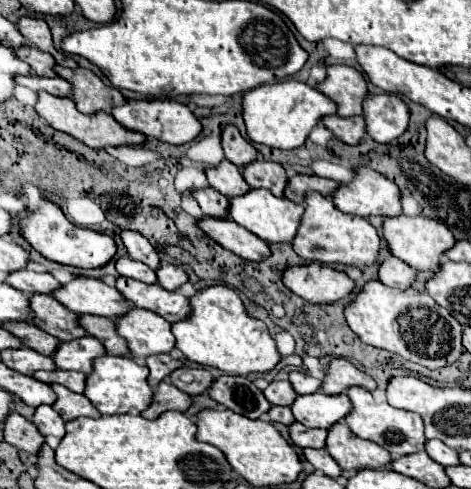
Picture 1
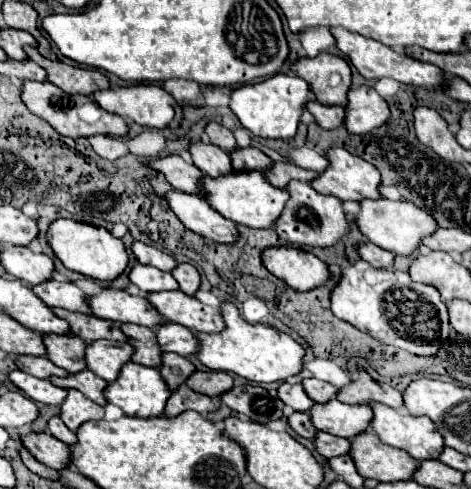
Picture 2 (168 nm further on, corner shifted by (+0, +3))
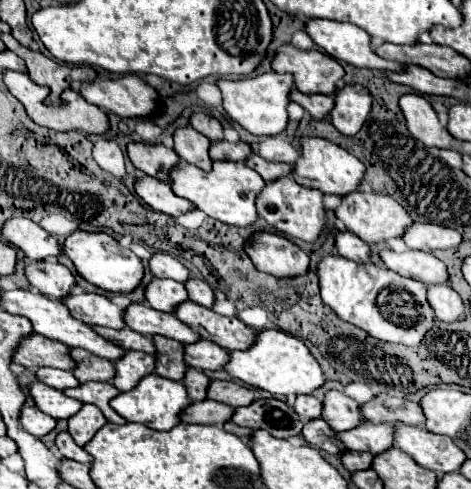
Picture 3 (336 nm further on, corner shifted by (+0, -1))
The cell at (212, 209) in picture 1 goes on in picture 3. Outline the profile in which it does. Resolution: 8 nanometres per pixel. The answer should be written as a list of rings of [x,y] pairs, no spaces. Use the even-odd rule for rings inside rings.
[[[130,142],[126,146],[132,164],[148,176],[158,180],[168,180],[168,172],[178,164],[178,154],[164,144],[146,144],[146,142]]]

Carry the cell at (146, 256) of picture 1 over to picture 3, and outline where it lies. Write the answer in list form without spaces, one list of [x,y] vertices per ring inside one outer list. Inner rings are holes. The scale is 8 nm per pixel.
[[[156,252],[150,258],[150,270],[156,278],[172,278],[176,282],[186,282],[190,278],[190,272],[184,264],[180,264],[176,258],[172,258],[170,254],[164,252]]]

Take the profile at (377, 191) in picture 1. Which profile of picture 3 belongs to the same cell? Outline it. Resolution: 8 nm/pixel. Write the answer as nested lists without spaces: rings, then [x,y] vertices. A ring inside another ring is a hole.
[[[302,136],[300,138],[300,158],[294,162],[290,178],[296,180],[302,186],[316,188],[316,190],[320,190],[324,194],[346,196],[346,194],[356,190],[356,186],[360,184],[360,180],[364,176],[364,170],[366,170],[364,164],[360,160],[356,160],[356,156],[346,152],[344,148],[332,144],[332,142],[324,140],[324,138]]]

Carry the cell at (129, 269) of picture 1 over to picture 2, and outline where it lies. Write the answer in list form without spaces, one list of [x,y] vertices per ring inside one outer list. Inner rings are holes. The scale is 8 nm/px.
[[[136,262],[132,266],[128,276],[130,276],[130,282],[136,284],[142,290],[142,294],[178,288],[178,282],[172,278],[170,272],[162,272],[158,268],[152,268],[152,266],[146,266],[146,264],[140,264],[140,262]]]

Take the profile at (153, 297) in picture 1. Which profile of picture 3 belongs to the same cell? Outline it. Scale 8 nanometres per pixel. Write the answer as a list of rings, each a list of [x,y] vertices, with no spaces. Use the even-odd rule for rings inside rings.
[[[190,300],[180,304],[174,314],[184,324],[192,326],[192,330],[202,334],[202,338],[208,338],[218,346],[226,346],[228,350],[248,350],[258,336],[254,328],[246,326],[236,316],[234,318],[220,316],[214,310],[208,310]]]

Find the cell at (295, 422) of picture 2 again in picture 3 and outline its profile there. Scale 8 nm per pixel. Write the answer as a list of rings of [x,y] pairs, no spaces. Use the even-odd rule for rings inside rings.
[[[316,418],[316,420],[310,420],[306,426],[304,426],[304,432],[302,432],[304,440],[314,446],[314,448],[320,448],[328,454],[342,454],[346,452],[344,450],[344,444],[340,444],[340,438],[338,434],[322,420],[322,418]]]

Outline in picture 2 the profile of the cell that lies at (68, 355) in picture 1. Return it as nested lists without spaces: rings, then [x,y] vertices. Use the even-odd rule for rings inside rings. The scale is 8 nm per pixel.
[[[96,340],[86,346],[84,360],[86,368],[96,376],[112,382],[118,378],[122,364],[126,364],[132,356],[132,346],[128,342],[112,342],[112,340]]]

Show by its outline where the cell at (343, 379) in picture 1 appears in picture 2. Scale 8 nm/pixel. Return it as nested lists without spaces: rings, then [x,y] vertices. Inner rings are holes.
[[[358,366],[352,372],[352,380],[342,386],[336,394],[336,400],[346,402],[346,404],[366,404],[366,402],[382,402],[392,408],[402,408],[404,400],[398,390],[394,390],[388,384],[378,384],[376,380],[370,378],[370,374]]]

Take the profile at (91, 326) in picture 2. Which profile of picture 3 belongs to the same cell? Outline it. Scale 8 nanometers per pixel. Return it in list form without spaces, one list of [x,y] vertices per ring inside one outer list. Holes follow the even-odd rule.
[[[96,328],[96,332],[114,342],[116,346],[122,346],[126,350],[142,350],[146,354],[154,354],[156,352],[156,346],[152,344],[152,338],[144,336],[144,334],[138,334],[130,328],[122,328],[122,330],[112,330],[112,328]]]

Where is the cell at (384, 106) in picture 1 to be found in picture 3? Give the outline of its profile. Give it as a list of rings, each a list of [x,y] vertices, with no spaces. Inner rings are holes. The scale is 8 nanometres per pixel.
[[[348,84],[334,94],[330,120],[344,136],[354,136],[366,122],[372,106],[372,96],[362,84]]]

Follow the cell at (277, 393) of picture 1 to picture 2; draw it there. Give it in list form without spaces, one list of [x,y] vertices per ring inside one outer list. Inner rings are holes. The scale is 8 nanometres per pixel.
[[[282,382],[278,388],[278,398],[296,412],[308,412],[308,408],[312,406],[312,400],[306,396],[302,384]]]

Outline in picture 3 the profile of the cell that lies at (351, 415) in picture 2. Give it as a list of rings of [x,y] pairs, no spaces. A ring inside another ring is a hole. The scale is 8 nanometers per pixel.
[[[366,420],[348,432],[340,432],[340,440],[348,450],[378,456],[380,452],[392,448],[392,428],[392,424],[372,424]]]

